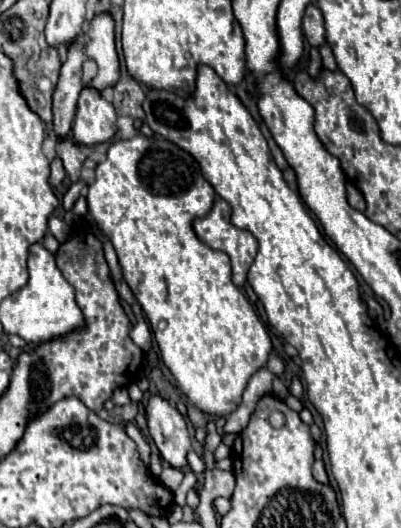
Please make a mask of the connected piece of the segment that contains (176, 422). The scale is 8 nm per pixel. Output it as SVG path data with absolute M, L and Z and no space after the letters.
M152 396L146 408L150 436L162 456L172 468L186 468L186 454L192 448L190 434L182 414L160 396Z

